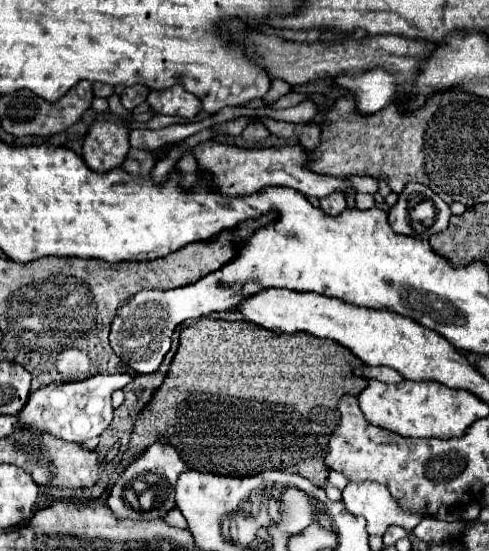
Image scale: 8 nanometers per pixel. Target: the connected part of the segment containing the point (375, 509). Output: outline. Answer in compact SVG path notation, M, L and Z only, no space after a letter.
M351 481L343 489L343 503L349 513L363 515L367 519L367 533L379 535L387 531L391 525L399 525L411 531L423 517L399 509L395 499L391 497L385 485L375 485L373 481L355 483Z

